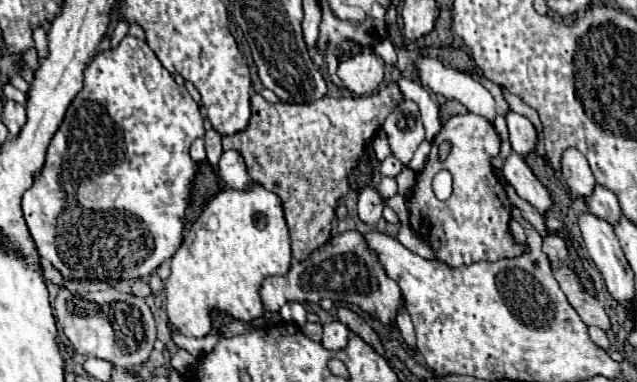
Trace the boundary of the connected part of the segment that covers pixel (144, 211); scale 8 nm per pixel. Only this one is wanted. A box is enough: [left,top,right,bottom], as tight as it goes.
[23,36,205,280]

